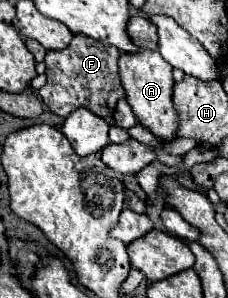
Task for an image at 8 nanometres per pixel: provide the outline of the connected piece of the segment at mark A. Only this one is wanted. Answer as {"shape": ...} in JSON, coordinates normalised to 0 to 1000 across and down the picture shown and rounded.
{"shape":[[[614,164],[588,185],[526,185],[526,272],[553,299],[561,352],[579,359],[614,419],[632,419],[675,460],[711,466],[719,480],[754,480],[781,453],[781,379],[754,346],[754,218],[719,205],[693,171],[632,171]]]}

